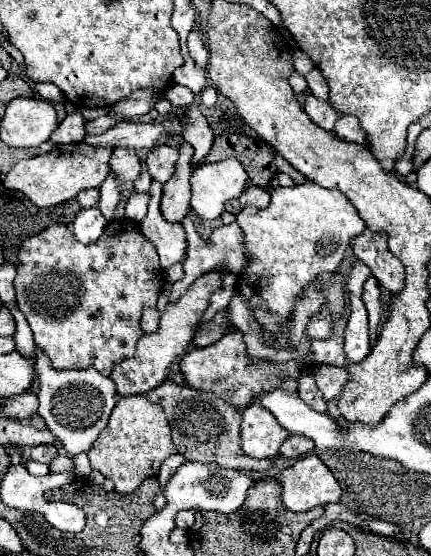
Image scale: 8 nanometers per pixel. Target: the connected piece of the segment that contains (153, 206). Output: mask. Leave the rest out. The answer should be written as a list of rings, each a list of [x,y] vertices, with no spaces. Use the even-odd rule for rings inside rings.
[[[153,182],[149,190],[149,212],[141,220],[141,234],[153,242],[157,248],[159,260],[163,268],[169,268],[177,262],[183,262],[187,256],[187,238],[185,230],[181,224],[169,224],[165,218],[159,214],[159,196],[161,194],[161,184]]]

